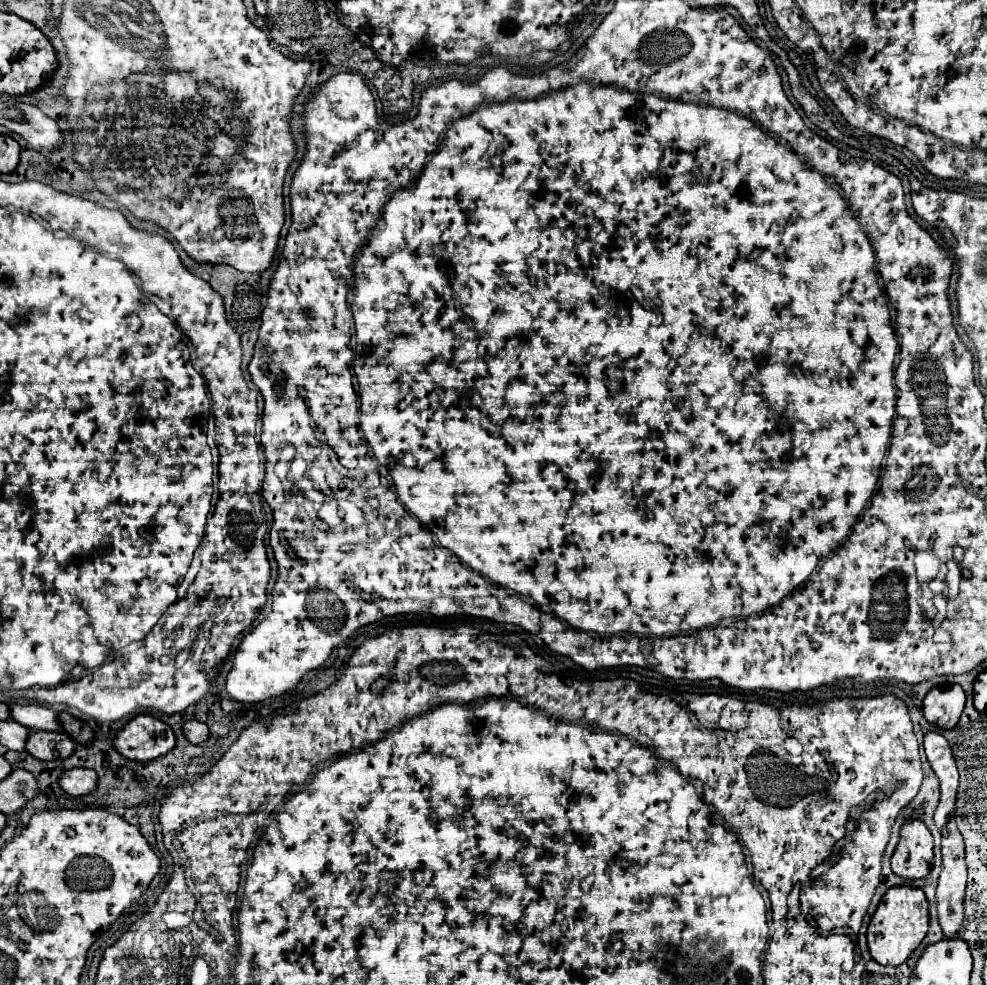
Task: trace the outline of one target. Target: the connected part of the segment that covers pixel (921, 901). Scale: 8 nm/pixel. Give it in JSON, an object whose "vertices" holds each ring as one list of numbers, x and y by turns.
{"vertices":[[896,886,896,888,890,888,882,896,882,900,868,924,868,934,866,934,868,948,870,948,872,958,878,964,900,966,910,958,910,954,916,950,916,946,920,946,926,932,928,932,928,902,926,902,924,892,914,886]]}

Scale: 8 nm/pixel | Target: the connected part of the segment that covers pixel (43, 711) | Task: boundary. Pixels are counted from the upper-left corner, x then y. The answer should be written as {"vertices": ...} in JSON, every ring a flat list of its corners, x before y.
{"vertices":[[30,704,30,706,10,706,12,718,20,724,24,724,30,730,52,730,52,732,62,732,60,722,56,722,56,712,50,708,44,708,40,704]]}

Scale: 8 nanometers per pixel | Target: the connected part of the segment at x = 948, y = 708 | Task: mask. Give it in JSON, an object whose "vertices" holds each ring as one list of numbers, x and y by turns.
{"vertices":[[960,686,932,688,924,698,924,716,930,724,950,730,964,710,964,690]]}

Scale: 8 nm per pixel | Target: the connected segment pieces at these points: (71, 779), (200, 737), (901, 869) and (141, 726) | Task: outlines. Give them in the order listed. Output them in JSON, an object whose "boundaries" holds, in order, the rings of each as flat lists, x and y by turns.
{"boundaries":[[[72,768,60,776,60,786,70,796,86,796,98,788,98,774,90,768]],[[198,720,184,722,182,730,184,730,186,740,192,742,192,744,202,744,202,742,206,742,210,738,210,728,204,722,198,722]],[[922,820,906,822,900,830,900,842,892,854,892,870,906,880,928,876,934,862,932,834]],[[138,714,118,732,114,746,130,760,148,762,168,754,176,746,176,738,172,728,162,720,150,714]]]}

